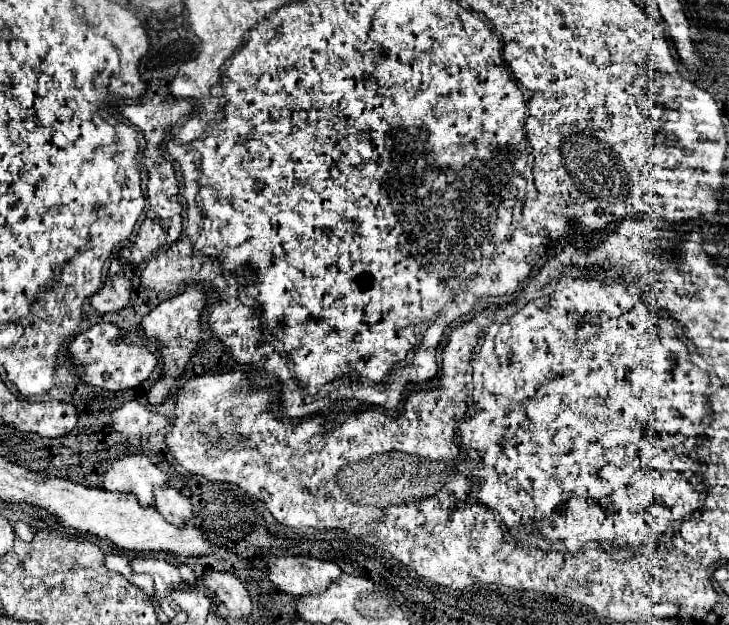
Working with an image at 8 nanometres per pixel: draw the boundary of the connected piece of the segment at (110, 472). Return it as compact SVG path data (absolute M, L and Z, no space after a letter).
M125 454L105 470L103 474L103 488L109 492L131 492L139 498L141 506L153 504L153 488L163 486L167 482L167 476L151 462L147 454Z

